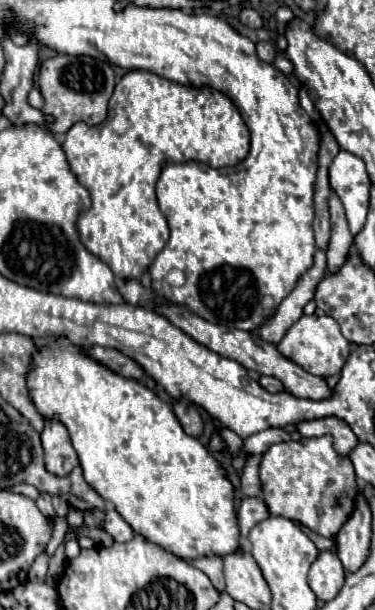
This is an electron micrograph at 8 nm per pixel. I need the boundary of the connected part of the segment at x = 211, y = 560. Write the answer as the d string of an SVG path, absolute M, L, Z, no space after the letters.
M203 556L203 558L195 558L189 560L195 568L199 568L201 572L205 572L209 576L209 580L213 582L213 586L223 592L225 582L223 582L223 558L221 556Z

